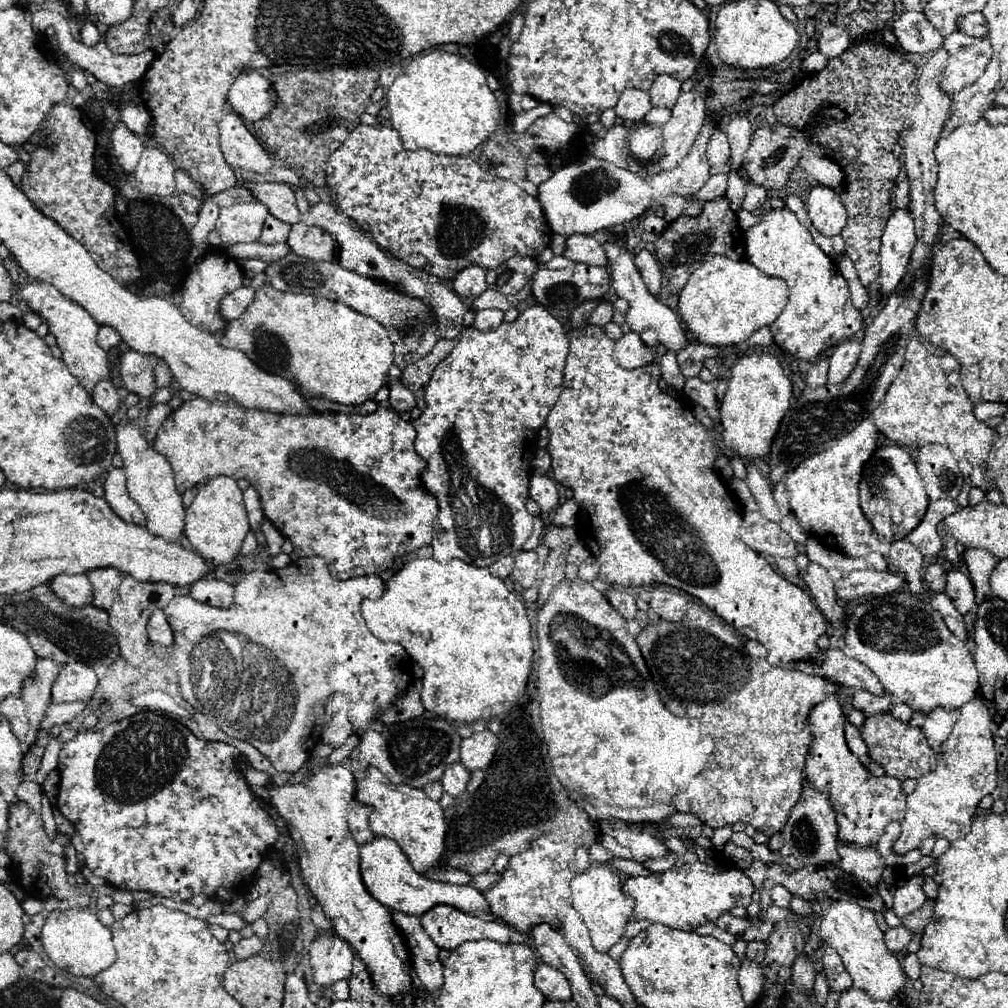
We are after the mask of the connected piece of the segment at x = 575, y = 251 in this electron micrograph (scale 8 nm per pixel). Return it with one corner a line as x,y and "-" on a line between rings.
575,234
567,240
565,256
571,258
573,262
585,262
589,266
605,266
607,264
603,244
595,236
585,236
585,234

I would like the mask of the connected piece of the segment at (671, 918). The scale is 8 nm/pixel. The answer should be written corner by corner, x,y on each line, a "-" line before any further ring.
703,862
685,864
661,874
633,876
623,884
623,892
635,900
635,910
625,934
629,936
629,932
645,930
655,922
679,930
695,930
705,922
715,922
723,912
729,912
737,904
747,906
753,890
755,888
743,870
717,868

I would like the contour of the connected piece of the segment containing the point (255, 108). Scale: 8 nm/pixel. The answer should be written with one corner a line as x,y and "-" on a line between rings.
243,72
229,90
229,104
243,120
257,122
275,106
275,92
259,72

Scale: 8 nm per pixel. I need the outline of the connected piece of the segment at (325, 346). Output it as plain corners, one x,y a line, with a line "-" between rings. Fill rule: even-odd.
263,284
245,310
245,314
229,322
223,330
221,344
227,348
243,350
259,368
291,378
303,396
321,396
331,402
359,406
373,398
377,390
385,384
389,366
393,364
393,340
389,332
371,316
359,314
349,306
343,306
329,298
319,298
311,294
291,294
279,292
271,284

